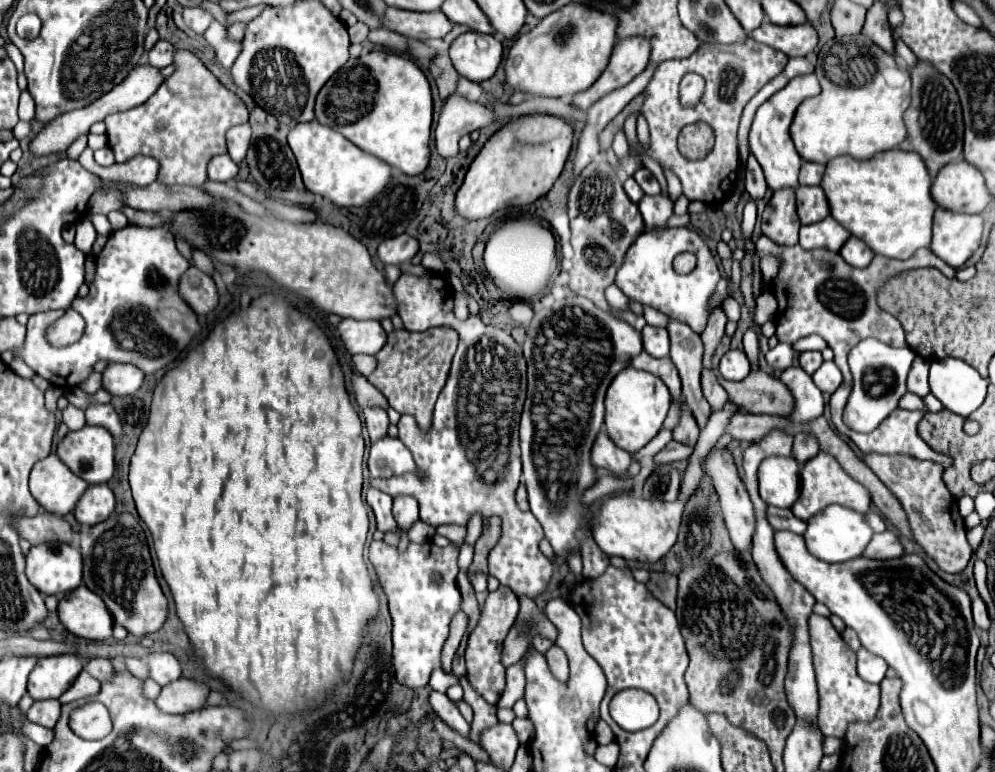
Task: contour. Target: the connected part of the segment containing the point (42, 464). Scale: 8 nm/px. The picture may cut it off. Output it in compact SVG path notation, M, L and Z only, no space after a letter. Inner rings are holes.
M52 452L36 462L30 472L30 492L52 514L68 514L88 488L88 482L74 476L74 472Z

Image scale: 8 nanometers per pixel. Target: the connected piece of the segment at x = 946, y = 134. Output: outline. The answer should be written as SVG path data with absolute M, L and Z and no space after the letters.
M918 62L916 68L912 68L912 104L904 114L904 122L908 128L908 136L904 144L900 144L900 148L920 154L932 178L936 178L938 170L946 164L964 158L964 122L958 94L952 82L940 76L940 72L936 72L928 62Z

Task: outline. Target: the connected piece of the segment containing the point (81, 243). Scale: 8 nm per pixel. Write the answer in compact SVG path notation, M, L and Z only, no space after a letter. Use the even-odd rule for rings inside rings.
M82 218L82 220L78 222L78 230L76 230L76 240L74 240L74 244L76 244L76 248L80 248L82 252L90 254L96 236L98 236L98 234L96 234L92 222L90 222L88 218Z

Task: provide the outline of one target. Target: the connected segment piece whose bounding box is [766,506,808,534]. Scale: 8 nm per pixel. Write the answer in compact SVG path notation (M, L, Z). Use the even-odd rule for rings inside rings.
M768 508L768 522L774 530L790 530L794 534L804 534L806 530L806 522L804 520L798 520L790 510L784 510L784 508Z

